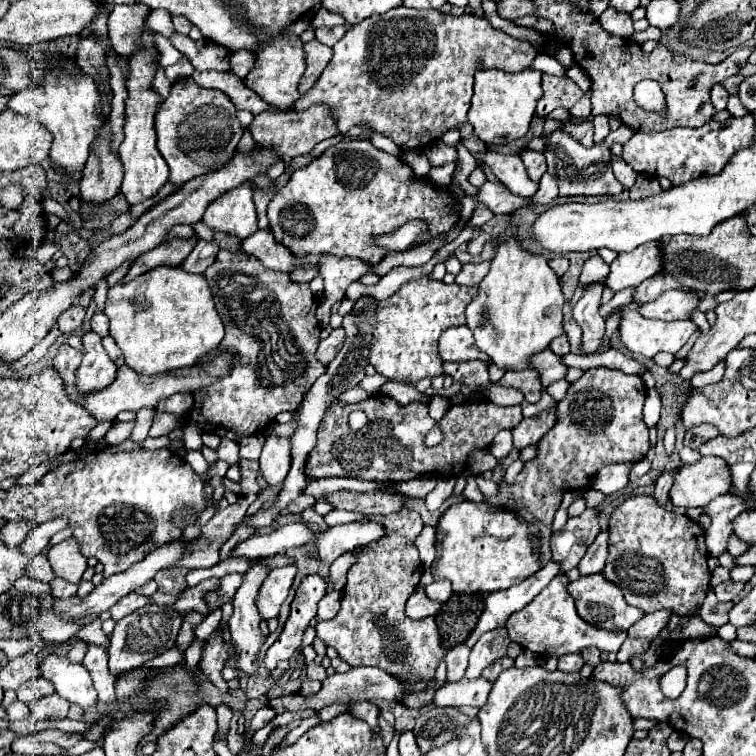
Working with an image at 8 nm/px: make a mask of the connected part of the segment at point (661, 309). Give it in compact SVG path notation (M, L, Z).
M666 291L652 303L644 303L640 307L640 315L646 319L662 319L662 321L676 321L688 319L688 315L698 307L698 297L686 291Z

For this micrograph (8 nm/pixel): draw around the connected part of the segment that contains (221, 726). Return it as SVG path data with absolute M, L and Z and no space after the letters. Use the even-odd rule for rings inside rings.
M219 705L218 709L216 709L217 713L217 723L218 723L218 731L216 731L216 741L218 741L218 737L226 737L228 735L228 723L230 723L233 713L231 709L226 705Z

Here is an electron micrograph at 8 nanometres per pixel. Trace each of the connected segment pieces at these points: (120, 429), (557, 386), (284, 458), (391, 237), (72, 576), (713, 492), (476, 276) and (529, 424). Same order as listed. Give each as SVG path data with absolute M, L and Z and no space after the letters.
M114 421L112 427L110 427L110 431L108 431L106 437L104 437L106 445L118 445L118 443L130 439L130 435L132 435L132 427L134 427L134 421L130 421L130 423Z
M561 379L551 383L546 390L550 395L552 395L552 397L554 397L554 399L562 401L562 399L564 399L564 395L566 395L568 391L568 387L570 387L570 383L565 379Z
M270 435L260 455L260 471L268 485L280 485L290 469L290 437Z
M410 221L400 231L388 233L384 237L376 237L378 245L390 249L390 251L406 251L420 235L424 235L424 221Z
M66 539L58 545L54 545L46 553L56 577L62 577L72 583L80 583L82 573L86 571L86 557L80 553L80 541L78 539Z
M702 457L696 463L680 465L670 487L670 501L674 507L700 507L718 495L728 493L730 481L728 465L718 457Z
M491 260L484 263L468 263L462 267L462 271L456 275L456 283L458 285L478 285L480 279L484 279L484 275L490 269Z
M546 409L530 419L522 419L520 425L512 429L514 447L520 451L528 445L536 445L550 429L552 429L552 409Z

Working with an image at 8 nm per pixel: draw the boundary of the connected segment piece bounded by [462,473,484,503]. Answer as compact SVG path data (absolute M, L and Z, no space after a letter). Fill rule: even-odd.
M470 473L467 476L467 484L463 492L465 499L476 503L484 502L484 494L479 490L476 483L476 473Z

